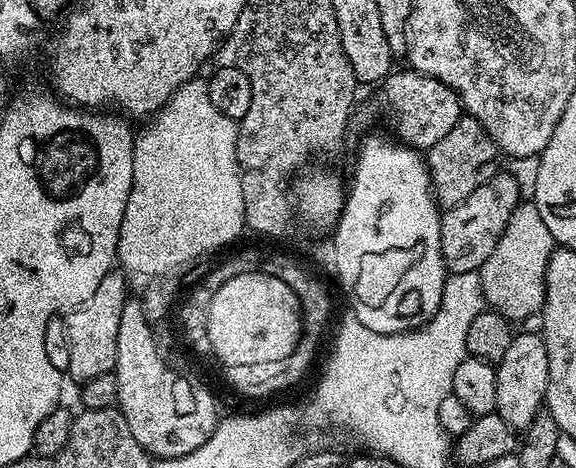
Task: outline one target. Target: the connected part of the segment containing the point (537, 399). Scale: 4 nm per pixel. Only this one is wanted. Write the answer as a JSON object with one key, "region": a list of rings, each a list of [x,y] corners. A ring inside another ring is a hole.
{"region":[[[518,331],[513,337],[507,354],[496,361],[497,370],[497,415],[515,430],[524,430],[542,411],[547,394],[549,367],[547,366],[547,346],[536,331]]]}

